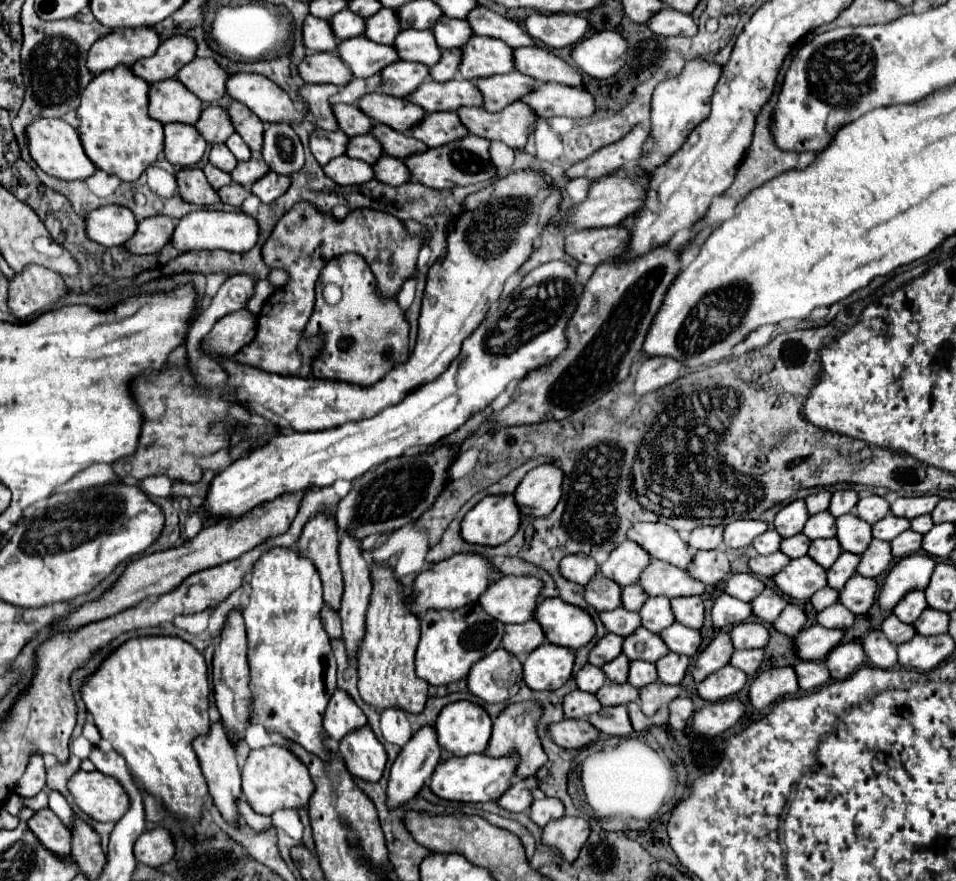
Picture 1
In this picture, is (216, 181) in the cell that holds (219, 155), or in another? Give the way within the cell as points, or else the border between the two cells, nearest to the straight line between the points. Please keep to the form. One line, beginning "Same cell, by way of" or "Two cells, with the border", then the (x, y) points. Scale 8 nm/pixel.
Two cells, with the border (209, 163), (213, 164), (216, 168), (219, 168), (224, 172), (230, 173)

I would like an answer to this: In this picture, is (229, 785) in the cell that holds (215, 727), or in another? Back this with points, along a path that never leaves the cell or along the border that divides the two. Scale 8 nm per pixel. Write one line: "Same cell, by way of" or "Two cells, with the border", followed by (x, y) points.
Same cell, by way of (221, 758)

